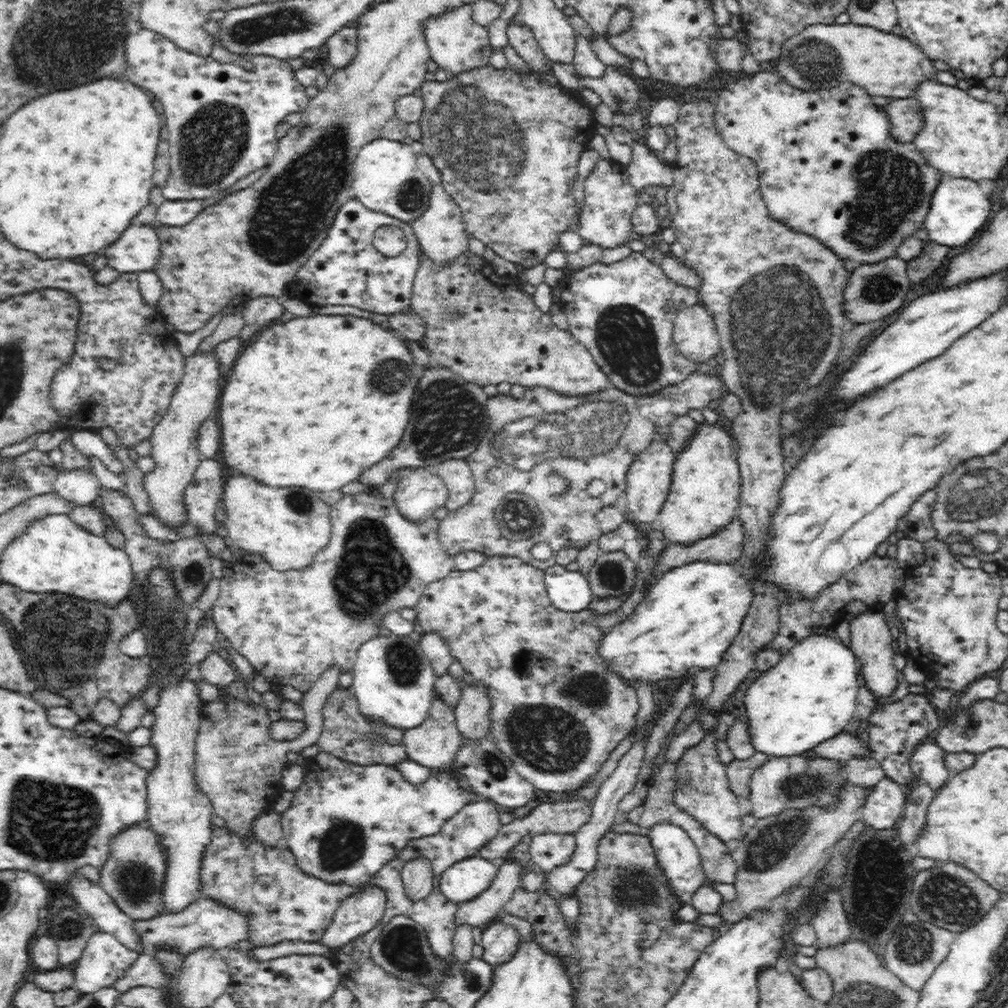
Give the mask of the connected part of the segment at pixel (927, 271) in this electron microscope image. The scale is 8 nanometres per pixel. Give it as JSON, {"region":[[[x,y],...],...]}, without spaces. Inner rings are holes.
{"region":[[[931,240],[922,243],[921,253],[906,261],[907,277],[913,283],[920,283],[932,276],[941,266],[948,254],[948,245],[941,245]]]}

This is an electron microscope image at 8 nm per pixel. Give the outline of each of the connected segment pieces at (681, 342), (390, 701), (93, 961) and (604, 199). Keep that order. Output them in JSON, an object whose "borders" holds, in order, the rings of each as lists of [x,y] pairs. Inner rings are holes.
{"borders":[[[[704,306],[680,310],[673,321],[675,349],[690,363],[706,364],[721,352],[717,326]]],[[[394,634],[370,638],[358,649],[352,673],[351,688],[362,714],[369,719],[382,719],[394,727],[406,730],[426,718],[434,696],[437,674],[431,660],[414,638]]],[[[100,930],[95,932],[88,939],[84,952],[76,962],[78,965],[73,970],[75,976],[74,988],[80,991],[82,995],[94,994],[98,990],[112,988],[126,976],[134,962],[140,958],[141,953],[122,944],[113,934]]],[[[600,158],[596,166],[584,181],[584,204],[578,212],[579,228],[577,233],[590,243],[604,248],[614,248],[626,244],[635,236],[632,214],[634,209],[641,203],[634,185],[630,183],[628,174],[624,172],[624,166],[618,161],[604,160]]]]}

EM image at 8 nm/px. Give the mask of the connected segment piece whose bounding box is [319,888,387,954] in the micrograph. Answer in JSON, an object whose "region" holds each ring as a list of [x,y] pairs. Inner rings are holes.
{"region":[[[370,888],[352,894],[341,902],[332,923],[324,929],[319,943],[334,954],[344,945],[351,946],[360,936],[378,930],[387,910],[386,895],[380,889]]]}

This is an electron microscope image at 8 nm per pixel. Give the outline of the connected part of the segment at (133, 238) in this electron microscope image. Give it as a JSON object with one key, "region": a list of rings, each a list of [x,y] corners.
{"region":[[[131,224],[123,230],[116,242],[111,242],[102,250],[107,266],[121,273],[152,271],[161,253],[155,229],[150,225]]]}

